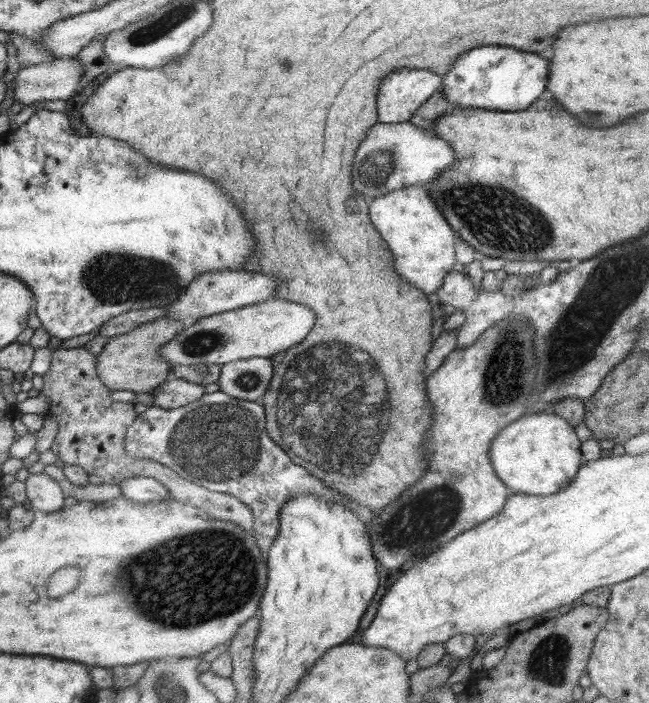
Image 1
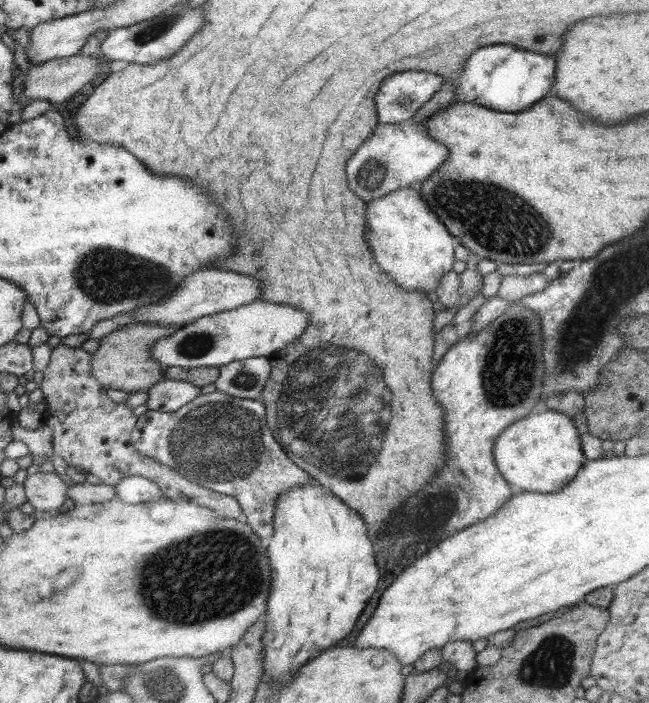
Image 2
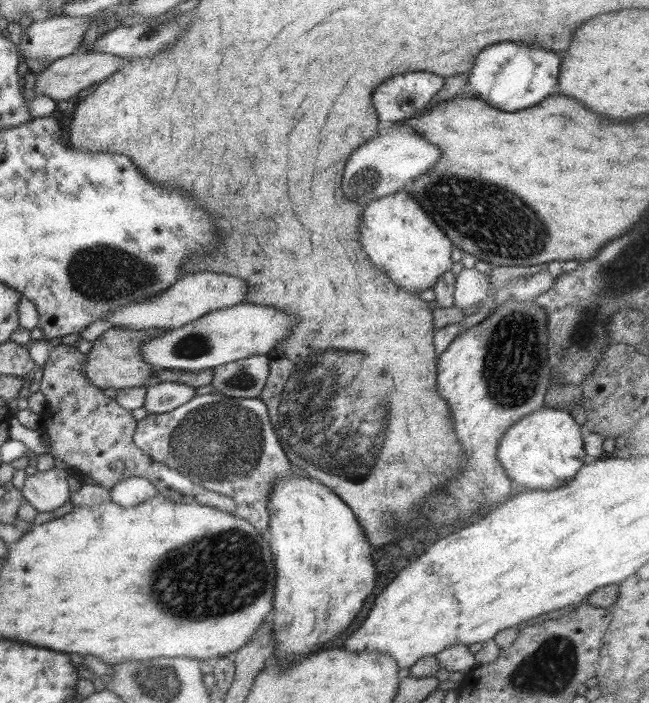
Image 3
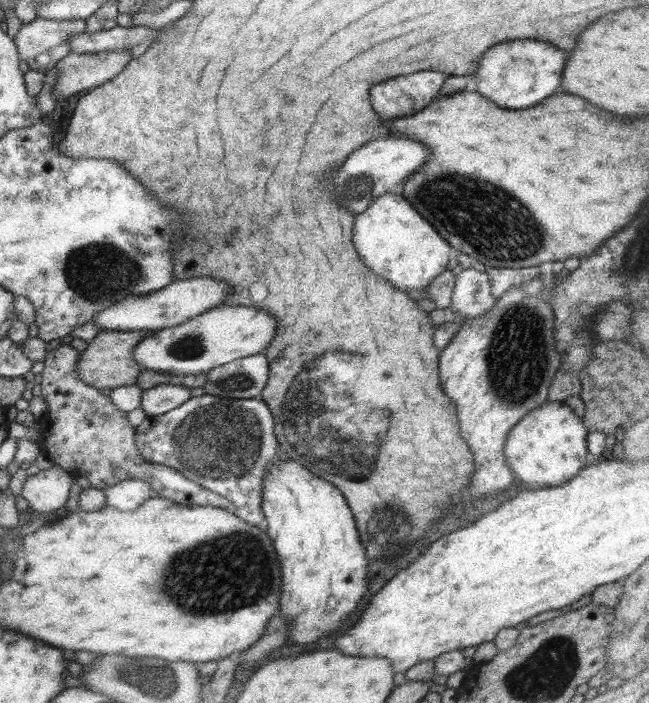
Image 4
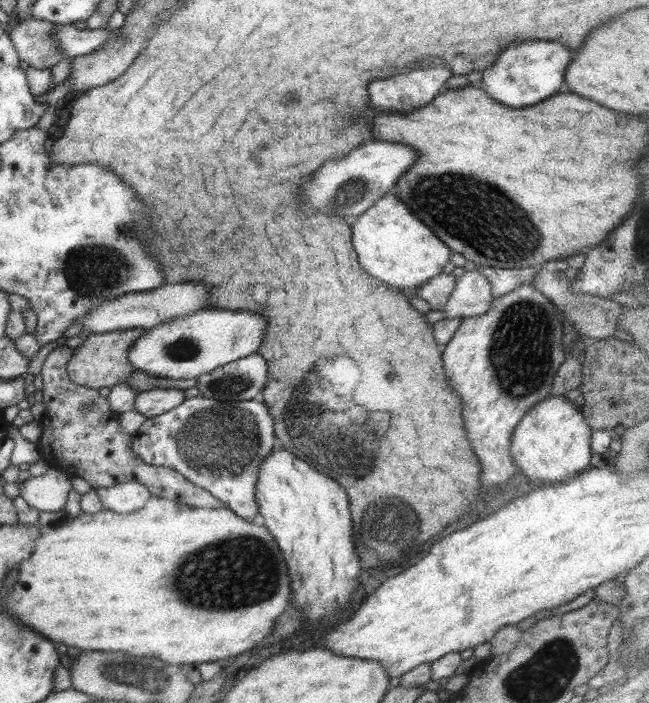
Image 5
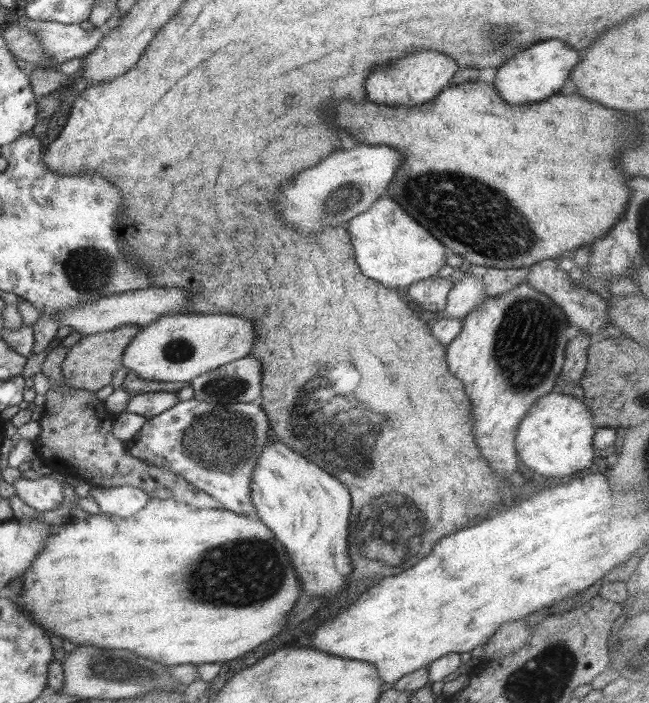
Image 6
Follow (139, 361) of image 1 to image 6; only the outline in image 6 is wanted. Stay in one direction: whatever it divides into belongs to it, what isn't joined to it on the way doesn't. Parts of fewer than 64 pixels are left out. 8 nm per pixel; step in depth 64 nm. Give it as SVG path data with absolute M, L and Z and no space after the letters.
M124 324L124 326L119 326L112 331L84 336L75 346L68 349L67 357L61 364L64 383L70 387L93 393L110 384L113 372L123 366L124 351L141 331L142 328L139 326Z

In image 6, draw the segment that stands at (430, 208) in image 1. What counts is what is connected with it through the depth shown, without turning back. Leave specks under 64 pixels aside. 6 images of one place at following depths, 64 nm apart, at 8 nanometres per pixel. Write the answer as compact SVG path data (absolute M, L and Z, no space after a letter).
M392 198L377 200L366 212L346 222L345 226L360 271L388 289L408 289L415 283L438 275L450 253L442 242L414 222L414 218L410 218Z

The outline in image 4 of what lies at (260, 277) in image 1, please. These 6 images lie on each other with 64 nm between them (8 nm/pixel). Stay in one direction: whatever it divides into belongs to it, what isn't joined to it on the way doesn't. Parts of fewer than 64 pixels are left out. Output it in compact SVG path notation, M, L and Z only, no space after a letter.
M210 276L177 280L168 284L162 290L146 294L144 297L128 298L126 301L106 308L96 315L92 321L101 329L101 332L131 332L136 330L158 331L178 326L188 322L194 316L200 316L206 309L225 305L225 299L231 292L231 284L222 280L215 280Z

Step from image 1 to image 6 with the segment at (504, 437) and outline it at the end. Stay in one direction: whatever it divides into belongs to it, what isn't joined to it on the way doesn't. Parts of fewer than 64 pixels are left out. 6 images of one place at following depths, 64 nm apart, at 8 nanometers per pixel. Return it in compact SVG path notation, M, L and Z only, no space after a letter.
M553 390L536 400L536 403L528 410L526 416L518 426L516 435L516 452L518 452L522 469L529 476L540 478L564 478L574 472L586 472L592 466L594 460L594 435L596 426L592 422L592 415L586 407L584 398L577 400L574 396L554 392Z

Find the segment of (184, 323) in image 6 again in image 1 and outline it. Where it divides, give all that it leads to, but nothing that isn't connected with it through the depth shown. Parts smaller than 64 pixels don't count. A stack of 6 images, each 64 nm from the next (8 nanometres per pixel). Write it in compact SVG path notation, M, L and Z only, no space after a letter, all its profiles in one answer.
M269 299L237 310L188 323L185 330L161 347L160 355L172 365L226 364L252 357L271 358L297 346L313 330L316 314L306 306Z

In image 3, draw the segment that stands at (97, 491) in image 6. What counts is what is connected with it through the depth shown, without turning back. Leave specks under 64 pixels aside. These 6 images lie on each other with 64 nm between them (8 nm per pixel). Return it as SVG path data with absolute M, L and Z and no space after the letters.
M130 477L116 483L110 491L110 500L122 508L135 507L153 496L158 495L156 487L142 477Z

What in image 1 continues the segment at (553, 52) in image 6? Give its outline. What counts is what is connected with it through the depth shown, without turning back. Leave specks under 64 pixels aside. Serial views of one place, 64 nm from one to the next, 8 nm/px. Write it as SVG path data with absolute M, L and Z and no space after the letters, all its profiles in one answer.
M482 46L462 54L452 63L451 68L442 76L439 89L446 94L448 110L454 108L480 108L518 112L526 110L546 88L548 62L530 52L502 48L502 46Z

